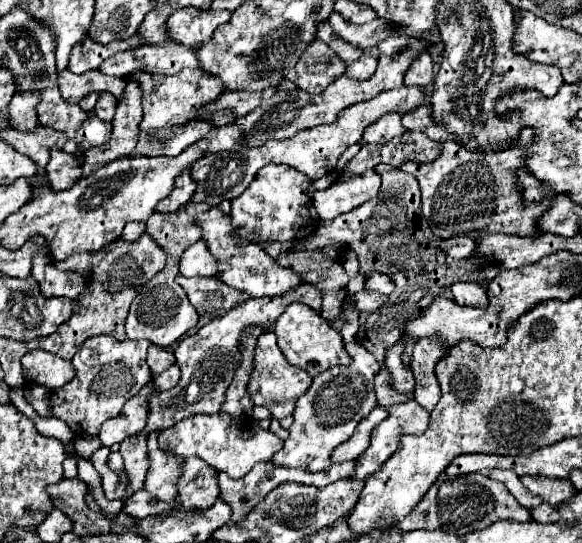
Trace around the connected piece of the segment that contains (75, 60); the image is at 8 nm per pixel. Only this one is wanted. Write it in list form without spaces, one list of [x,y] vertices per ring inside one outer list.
[[[133,35],[127,41],[115,41],[115,43],[109,43],[109,45],[99,45],[99,43],[93,43],[91,37],[85,37],[73,47],[71,57],[69,57],[69,69],[73,73],[97,69],[101,65],[101,61],[115,55],[117,51],[125,51],[127,47],[139,47],[139,45],[141,45],[139,35]]]

